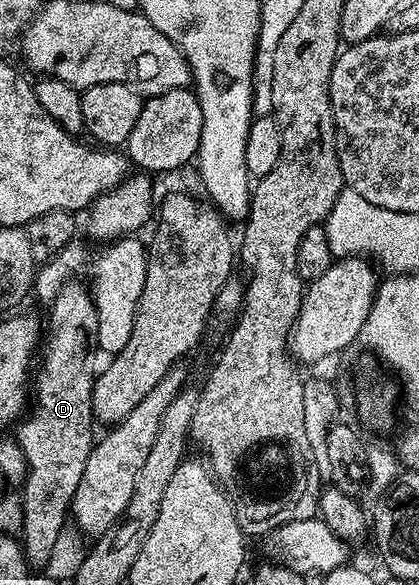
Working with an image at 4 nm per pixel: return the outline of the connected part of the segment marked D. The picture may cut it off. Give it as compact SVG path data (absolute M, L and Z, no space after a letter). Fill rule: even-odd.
M67 281L58 290L58 296L49 304L50 336L45 336L44 346L40 351L42 368L37 368L32 379L32 399L38 404L29 408L28 414L17 424L16 447L26 458L26 484L22 487L22 529L20 542L26 552L27 560L34 565L44 565L50 560L50 554L56 543L56 537L68 521L70 503L74 500L76 489L80 485L80 477L84 477L84 465L88 465L90 451L94 448L96 420L90 404L96 366L94 367L94 351L98 347L98 314L94 304L94 296L89 286L81 287L75 281Z

